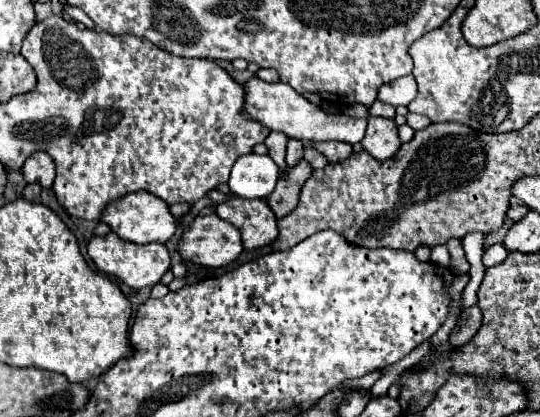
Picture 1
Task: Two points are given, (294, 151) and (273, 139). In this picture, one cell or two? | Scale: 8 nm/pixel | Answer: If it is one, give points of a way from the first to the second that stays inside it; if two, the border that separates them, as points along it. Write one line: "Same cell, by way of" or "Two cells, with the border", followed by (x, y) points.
Two cells, with the border (284, 173), (287, 167), (286, 148), (289, 138)

